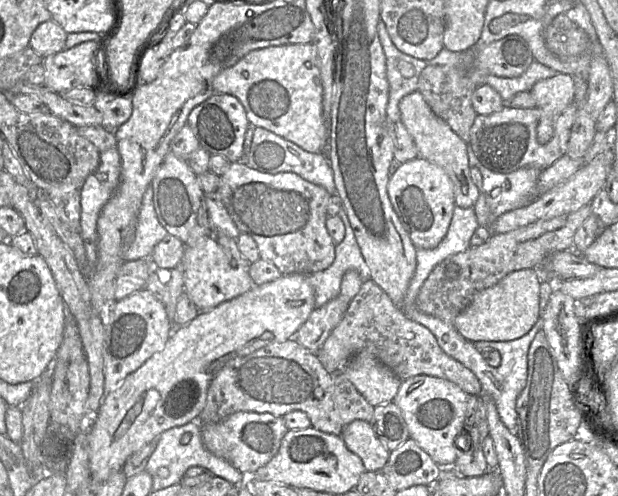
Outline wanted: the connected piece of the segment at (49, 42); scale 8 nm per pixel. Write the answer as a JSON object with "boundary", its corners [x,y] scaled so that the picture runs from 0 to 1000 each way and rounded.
{"boundary":[[[84,38],[60,52],[49,75],[47,95],[63,113],[76,113],[102,103],[108,67]]]}

